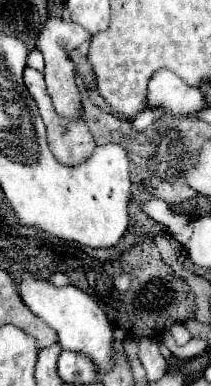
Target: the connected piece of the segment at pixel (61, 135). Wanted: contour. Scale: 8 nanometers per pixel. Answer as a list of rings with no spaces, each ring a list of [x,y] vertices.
[[[27,68],[23,78],[25,78],[25,84],[27,84],[31,96],[35,98],[41,118],[47,126],[47,140],[49,140],[53,154],[67,166],[75,164],[75,162],[83,162],[83,158],[87,158],[87,154],[91,154],[91,150],[95,148],[95,140],[93,140],[85,120],[83,118],[67,120],[55,112],[51,96],[45,86],[43,72]]]

